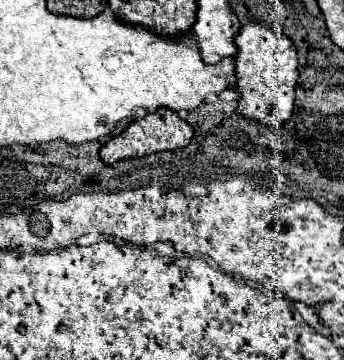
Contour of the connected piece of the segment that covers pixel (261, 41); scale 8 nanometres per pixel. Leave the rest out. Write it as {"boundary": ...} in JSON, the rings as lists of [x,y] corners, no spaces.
{"boundary":[[[249,22],[241,28],[235,38],[237,58],[235,58],[235,90],[239,92],[237,114],[247,120],[269,126],[271,130],[279,130],[285,120],[291,118],[293,102],[295,102],[295,84],[297,84],[297,52],[289,38],[277,36],[269,26]]]}

